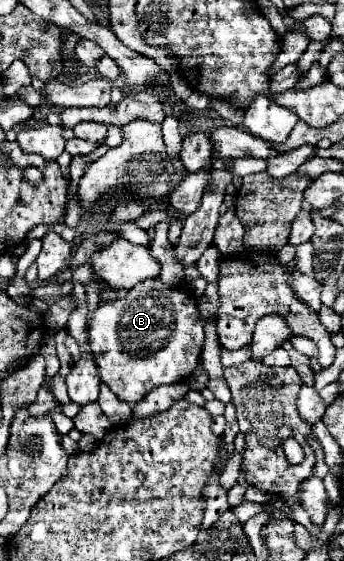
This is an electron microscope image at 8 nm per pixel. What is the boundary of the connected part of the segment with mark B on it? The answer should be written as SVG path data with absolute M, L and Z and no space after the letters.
M159 279L143 281L135 285L123 299L113 301L113 305L99 305L89 325L89 345L95 353L101 381L129 405L135 405L145 393L159 385L173 385L185 381L195 369L197 355L203 347L203 321L197 313L195 295L185 287L183 291L163 285Z

